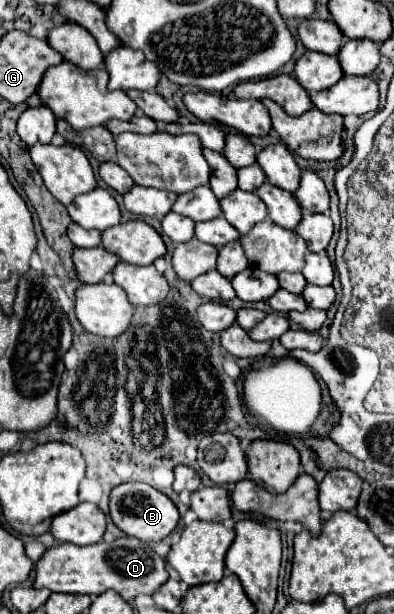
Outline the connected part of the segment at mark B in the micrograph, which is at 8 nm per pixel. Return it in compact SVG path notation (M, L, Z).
M139 481L121 483L121 485L111 489L109 515L111 515L113 523L125 535L137 537L137 539L141 539L145 543L165 539L177 527L177 521L179 521L179 511L173 505L173 501L169 497L165 497L161 491L157 491L155 487L151 487L147 483L139 483Z

